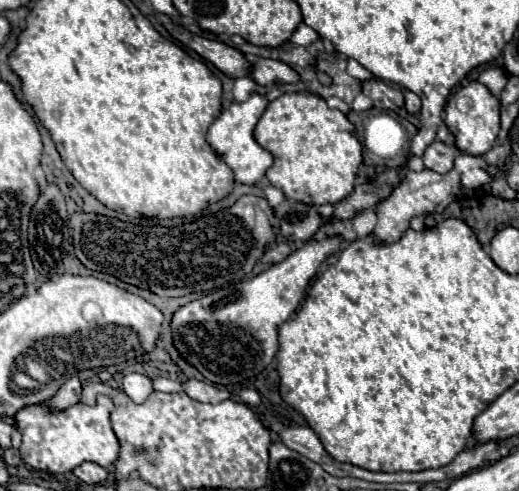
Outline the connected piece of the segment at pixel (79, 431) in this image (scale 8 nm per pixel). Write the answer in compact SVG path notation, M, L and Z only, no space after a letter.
M98 395L94 407L76 403L66 411L48 411L42 405L32 405L16 413L16 423L22 433L20 455L34 469L48 473L66 473L76 469L84 461L110 467L118 459L118 439L110 427L110 413L114 403L105 395Z

